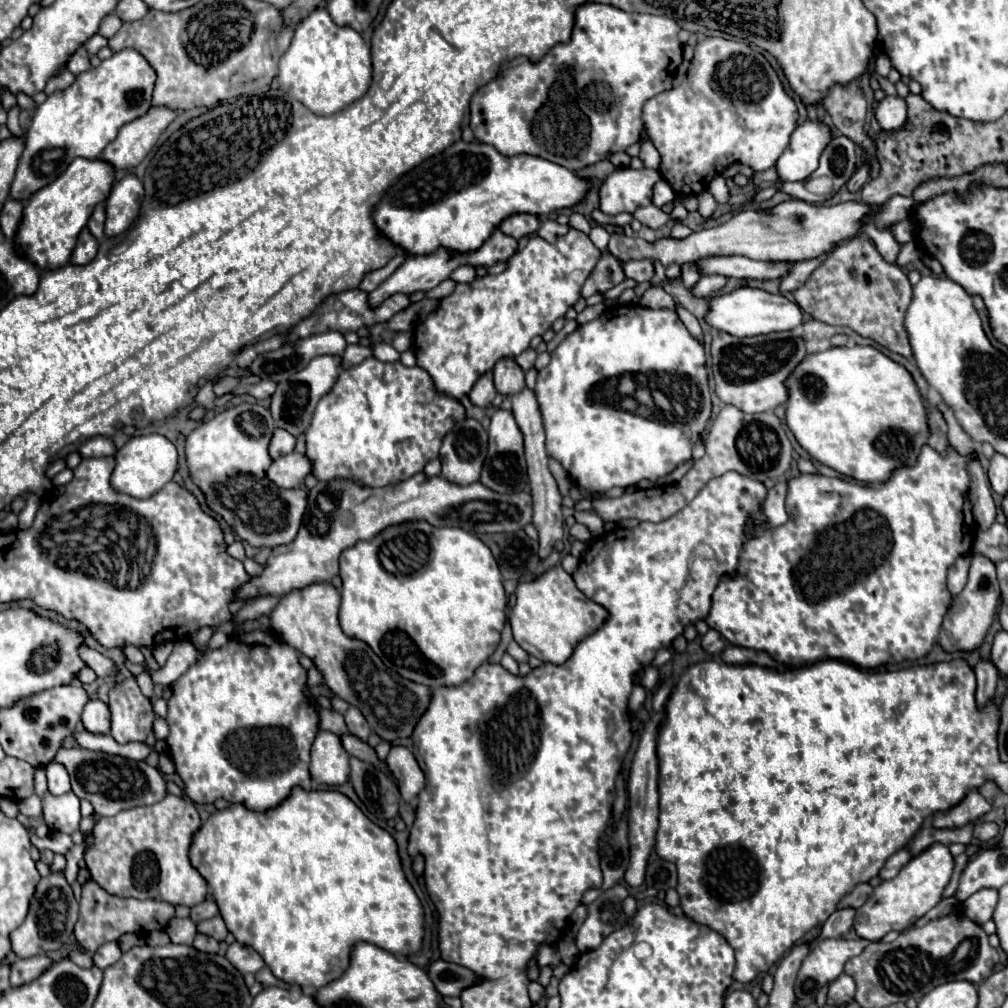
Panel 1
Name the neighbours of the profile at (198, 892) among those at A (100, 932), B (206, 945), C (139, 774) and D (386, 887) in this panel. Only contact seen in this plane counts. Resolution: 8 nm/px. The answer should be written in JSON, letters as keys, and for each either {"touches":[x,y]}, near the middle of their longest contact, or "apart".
{"A":{"touches":[129,897]},"B":"apart","C":{"touches":[134,807]},"D":{"touches":[192,865]}}

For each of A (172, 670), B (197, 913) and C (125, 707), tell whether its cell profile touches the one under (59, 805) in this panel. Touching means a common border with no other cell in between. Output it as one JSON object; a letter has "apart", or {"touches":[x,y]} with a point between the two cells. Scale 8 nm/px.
{"A":"apart","B":"apart","C":"apart"}

